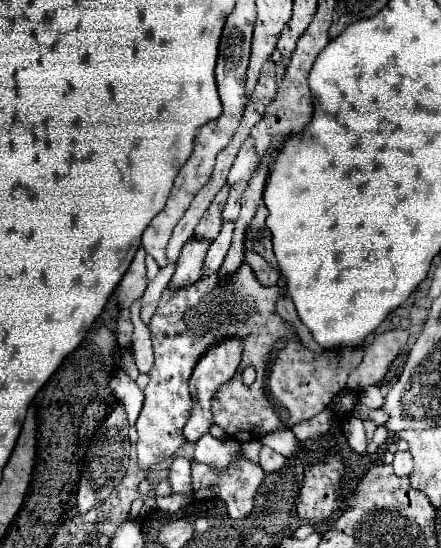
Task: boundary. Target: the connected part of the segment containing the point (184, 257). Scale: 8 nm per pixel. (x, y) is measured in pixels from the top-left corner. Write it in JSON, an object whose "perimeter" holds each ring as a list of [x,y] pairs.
{"perimeter":[[[191,237],[185,243],[185,247],[183,247],[183,251],[179,255],[177,271],[175,271],[175,275],[173,275],[169,285],[185,287],[185,285],[191,285],[197,279],[201,279],[201,275],[203,275],[203,261],[205,261],[209,245],[211,245],[209,239]]]}

